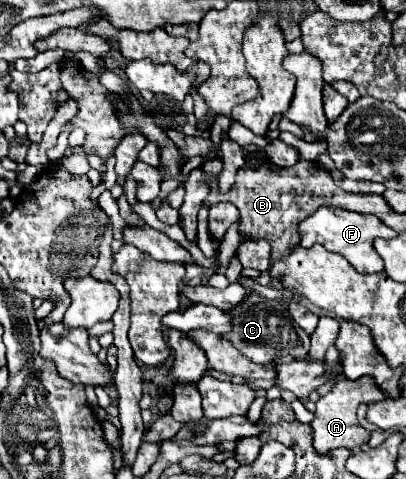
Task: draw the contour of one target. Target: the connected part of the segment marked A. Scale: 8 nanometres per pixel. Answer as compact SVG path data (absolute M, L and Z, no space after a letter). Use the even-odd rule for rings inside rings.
M363 376L359 380L347 380L347 378L341 378L335 388L319 398L317 402L317 410L315 410L315 420L311 422L313 426L313 446L319 454L329 454L331 450L335 448L349 448L349 450L355 450L359 448L361 444L365 444L369 440L369 432L359 426L357 422L357 416L355 416L355 410L361 402L375 402L375 400L383 400L383 392L377 388L375 380L371 380L369 376Z

